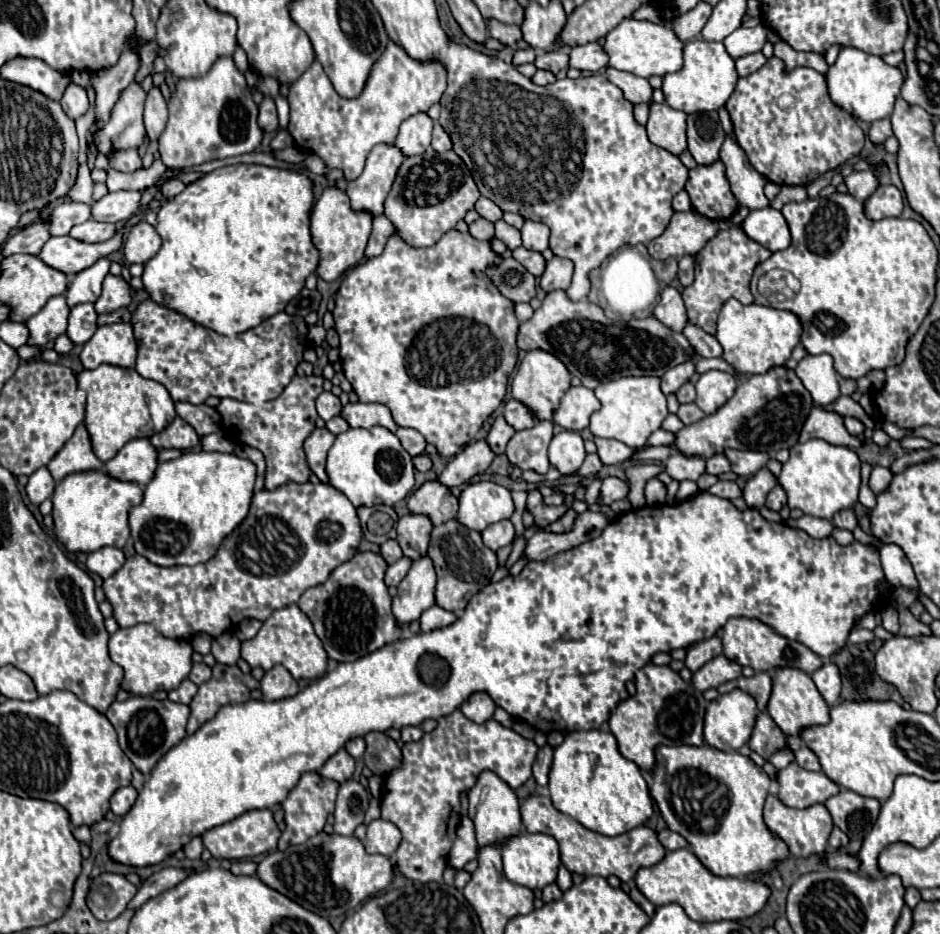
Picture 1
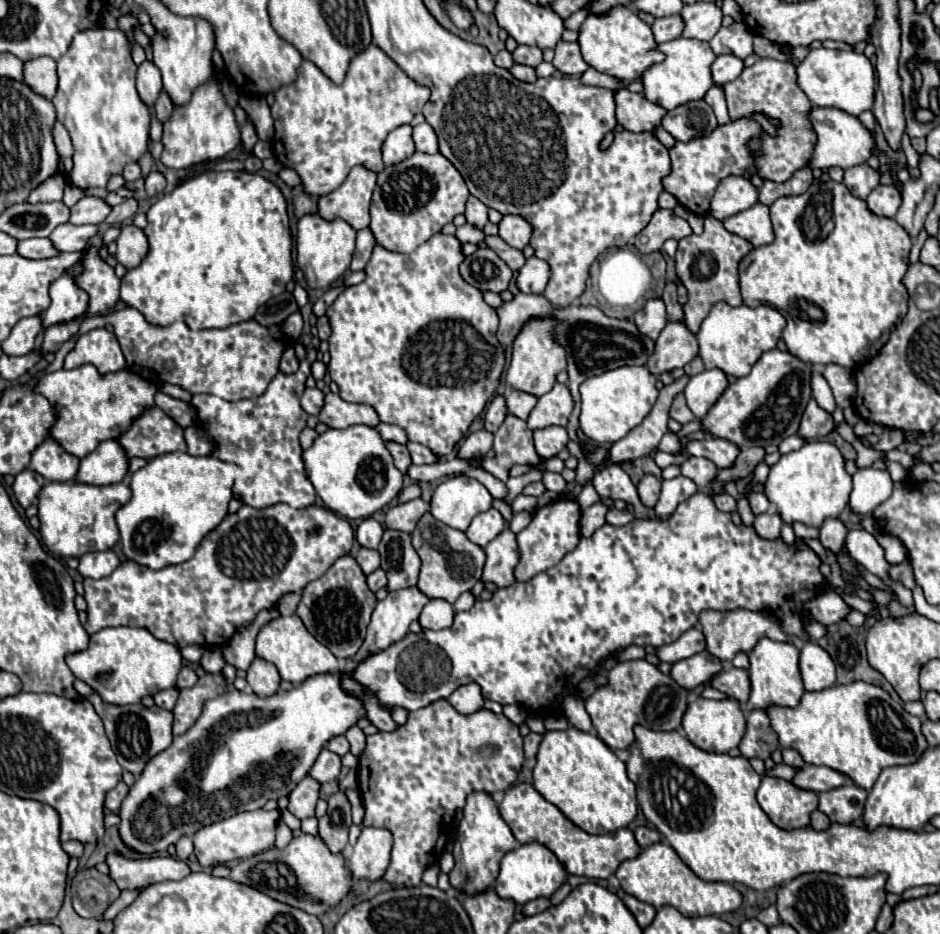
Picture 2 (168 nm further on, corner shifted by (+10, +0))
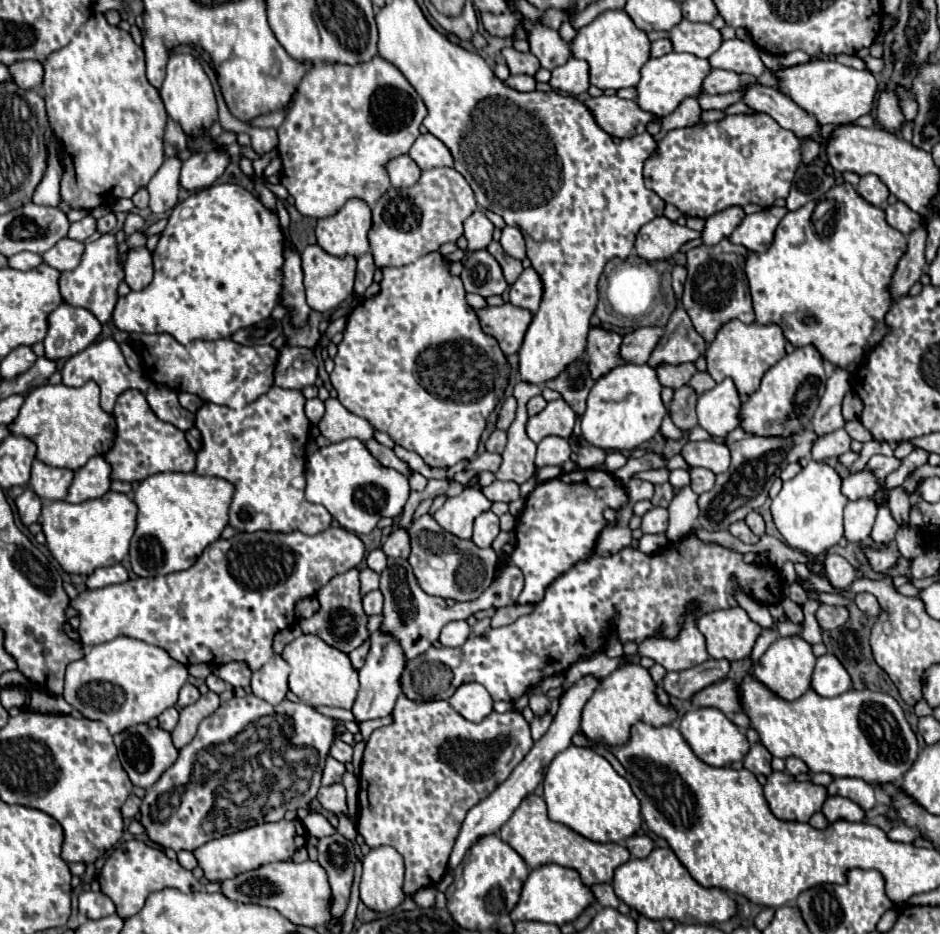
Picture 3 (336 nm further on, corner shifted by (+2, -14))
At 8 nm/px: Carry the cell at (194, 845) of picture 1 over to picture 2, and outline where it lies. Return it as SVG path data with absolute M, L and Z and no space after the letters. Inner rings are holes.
M182 837L182 839L176 843L176 855L178 855L178 859L188 861L188 857L190 857L192 851L194 851L194 847L192 847L192 839L190 839L190 837Z

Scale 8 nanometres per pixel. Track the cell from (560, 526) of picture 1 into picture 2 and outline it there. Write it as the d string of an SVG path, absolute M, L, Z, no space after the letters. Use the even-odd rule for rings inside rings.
M560 497L544 507L538 507L532 515L532 521L528 523L528 527L524 527L518 535L516 535L516 543L518 543L518 553L520 553L520 561L516 565L516 581L530 581L534 575L550 569L552 565L556 565L568 551L572 551L578 541L580 541L580 529L578 529L578 521L580 521L580 505L574 499L568 497Z

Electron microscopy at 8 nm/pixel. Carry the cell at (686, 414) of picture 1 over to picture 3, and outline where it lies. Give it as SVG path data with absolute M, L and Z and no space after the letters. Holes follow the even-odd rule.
M688 385L674 391L674 401L670 405L670 415L672 415L674 425L680 427L682 431L690 431L698 425L696 411L694 411L696 399L698 399L696 393Z

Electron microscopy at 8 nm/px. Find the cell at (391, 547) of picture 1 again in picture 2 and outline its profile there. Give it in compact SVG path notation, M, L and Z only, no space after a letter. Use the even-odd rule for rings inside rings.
M360 549L358 551L358 555L356 555L356 561L358 561L358 565L360 565L360 569L366 573L366 575L370 575L372 571L376 571L378 569L378 565L380 565L380 555L378 555L378 551L374 551L374 549Z

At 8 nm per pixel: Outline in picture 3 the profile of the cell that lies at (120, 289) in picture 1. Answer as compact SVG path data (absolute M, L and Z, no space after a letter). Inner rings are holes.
M106 233L98 241L92 241L86 245L86 251L82 255L80 265L74 271L60 275L60 293L66 303L84 307L92 311L100 323L108 323L112 319L116 301L118 301L118 283L122 281L124 271L118 261L118 247L114 235Z

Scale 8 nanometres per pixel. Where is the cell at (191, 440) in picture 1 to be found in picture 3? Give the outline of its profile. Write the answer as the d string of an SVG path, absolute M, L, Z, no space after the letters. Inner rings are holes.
M124 391L114 407L114 417L118 423L116 431L116 443L106 453L106 461L112 465L112 479L128 481L128 483L140 483L146 477L154 473L164 471L194 471L196 467L196 453L188 445L182 431L178 431L174 425L160 421L154 411L150 411L150 405L146 403L146 397L140 391Z

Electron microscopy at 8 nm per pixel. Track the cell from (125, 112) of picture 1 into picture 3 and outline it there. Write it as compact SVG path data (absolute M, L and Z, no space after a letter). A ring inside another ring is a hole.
M94 13L76 39L44 61L44 71L42 89L50 125L62 141L62 151L72 161L76 175L76 185L72 191L62 191L60 209L64 211L64 205L72 209L112 205L112 201L132 197L140 187L146 187L164 163L162 135L168 115L160 93L146 79L144 51L134 43L130 33L108 25L102 13Z

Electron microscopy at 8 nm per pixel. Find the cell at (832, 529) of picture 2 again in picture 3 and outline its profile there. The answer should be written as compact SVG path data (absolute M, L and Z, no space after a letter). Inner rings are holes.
M826 553L824 567L826 567L826 577L834 587L840 587L840 589L848 587L856 579L852 565L838 553Z

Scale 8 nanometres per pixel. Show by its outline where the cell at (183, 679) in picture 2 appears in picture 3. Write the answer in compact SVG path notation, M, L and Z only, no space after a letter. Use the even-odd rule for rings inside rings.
M186 683L186 685L180 689L180 699L178 699L178 705L180 705L180 707L186 707L186 705L196 703L198 699L200 699L200 691L198 691L194 685Z

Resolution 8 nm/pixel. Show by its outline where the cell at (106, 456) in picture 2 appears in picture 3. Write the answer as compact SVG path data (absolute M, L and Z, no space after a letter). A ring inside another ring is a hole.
M94 457L84 467L74 471L74 481L66 501L82 503L88 499L98 499L110 491L110 483L110 463L106 463L104 457Z

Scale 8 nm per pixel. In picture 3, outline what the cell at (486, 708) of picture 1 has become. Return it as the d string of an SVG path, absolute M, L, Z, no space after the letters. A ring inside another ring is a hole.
M464 683L450 699L450 705L468 721L480 723L492 713L492 697L480 683Z

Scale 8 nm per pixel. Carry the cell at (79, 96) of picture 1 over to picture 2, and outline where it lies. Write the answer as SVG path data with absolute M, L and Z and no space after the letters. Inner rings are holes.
M36 57L36 59L24 61L24 83L30 85L34 93L52 99L58 83L54 65L56 61L52 57Z

